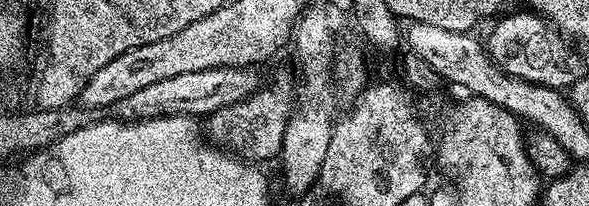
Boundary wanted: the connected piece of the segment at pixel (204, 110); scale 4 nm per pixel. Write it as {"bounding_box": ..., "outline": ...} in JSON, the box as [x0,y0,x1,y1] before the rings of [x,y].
{"bounding_box":[112,66,259,120],"outline":[[[221,66],[200,72],[184,72],[184,76],[176,76],[172,80],[160,80],[156,84],[148,84],[140,92],[132,92],[124,100],[112,107],[113,113],[122,120],[141,120],[157,118],[163,114],[185,114],[187,116],[209,116],[221,106],[230,106],[234,102],[243,102],[250,97],[259,85],[253,69],[240,66]]]}

